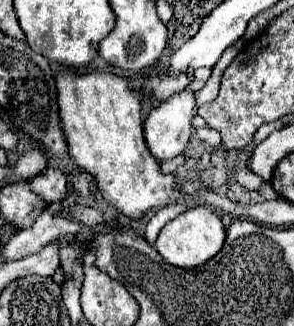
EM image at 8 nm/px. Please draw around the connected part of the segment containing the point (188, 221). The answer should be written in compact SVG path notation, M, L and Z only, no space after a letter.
M193 207L189 211L185 211L183 215L175 217L173 221L169 221L157 241L153 243L153 247L159 251L159 255L177 267L199 267L205 261L209 261L213 255L217 255L217 251L221 251L225 241L225 229L223 223L219 219L219 215L215 213L215 209L211 207Z

